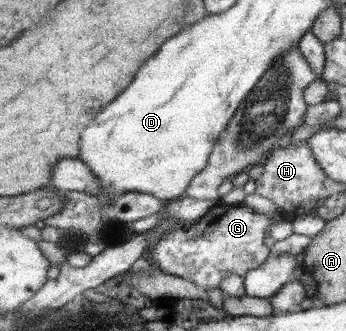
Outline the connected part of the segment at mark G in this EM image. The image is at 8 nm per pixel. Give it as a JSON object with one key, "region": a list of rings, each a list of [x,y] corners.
{"region":[[[240,204],[214,205],[204,217],[191,222],[187,227],[177,225],[164,233],[156,245],[152,245],[146,254],[160,271],[168,275],[184,278],[198,286],[208,288],[208,301],[223,312],[224,292],[220,289],[224,277],[236,274],[244,277],[248,271],[263,265],[268,258],[268,247],[264,245],[268,217],[254,213],[253,209]]]}

